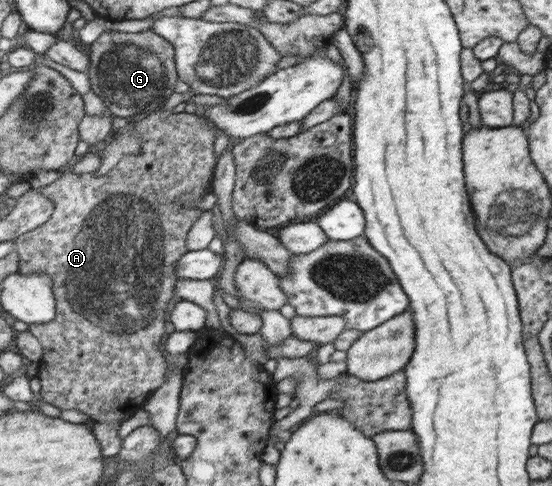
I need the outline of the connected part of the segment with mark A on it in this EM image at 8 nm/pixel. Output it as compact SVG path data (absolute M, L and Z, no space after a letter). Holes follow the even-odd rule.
M162 108L133 126L142 138L140 151L123 157L110 173L103 176L76 173L74 164L63 168L61 178L41 189L41 193L56 204L52 217L16 239L21 273L28 275L41 271L54 278L55 320L29 326L38 344L44 348L38 376L42 400L60 410L79 410L96 421L120 421L121 424L135 411L145 408L149 398L168 381L169 374L165 376L167 362L163 360L165 352L159 350L167 336L167 304L175 296L178 262L190 251L190 230L204 213L190 204L209 193L218 164L218 158L215 158L216 132L209 119L187 112L175 114L173 110ZM191 162L197 162L199 176L187 178ZM189 191L193 197L180 203L179 199ZM83 356L89 356L93 362L83 366Z

